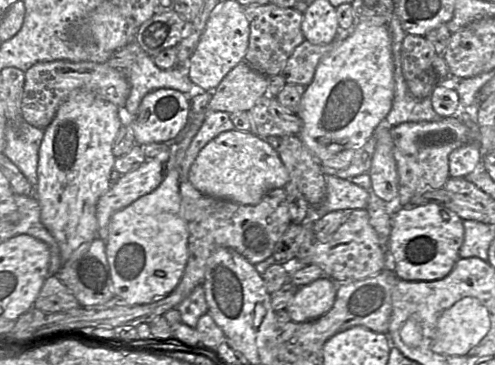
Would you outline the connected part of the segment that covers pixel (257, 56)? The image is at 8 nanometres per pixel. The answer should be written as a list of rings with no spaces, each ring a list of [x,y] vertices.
[[[271,2],[243,7],[250,28],[244,61],[266,76],[280,74],[294,49],[305,40],[301,30],[303,13],[294,7],[282,8]]]

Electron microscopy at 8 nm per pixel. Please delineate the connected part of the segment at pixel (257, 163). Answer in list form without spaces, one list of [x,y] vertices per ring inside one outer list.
[[[238,130],[223,132],[209,141],[188,173],[188,181],[202,194],[243,205],[258,204],[269,191],[284,188],[289,180],[285,165],[269,142]]]

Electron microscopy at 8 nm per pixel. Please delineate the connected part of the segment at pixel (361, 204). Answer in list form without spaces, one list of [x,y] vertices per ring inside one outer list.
[[[325,175],[325,181],[326,195],[323,202],[310,208],[313,221],[336,210],[366,209],[370,197],[368,190],[334,175]]]

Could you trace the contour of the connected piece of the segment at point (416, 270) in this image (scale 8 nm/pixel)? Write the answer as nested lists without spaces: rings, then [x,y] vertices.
[[[430,202],[392,210],[389,259],[392,270],[406,281],[433,281],[448,275],[464,240],[463,220],[446,206]]]

